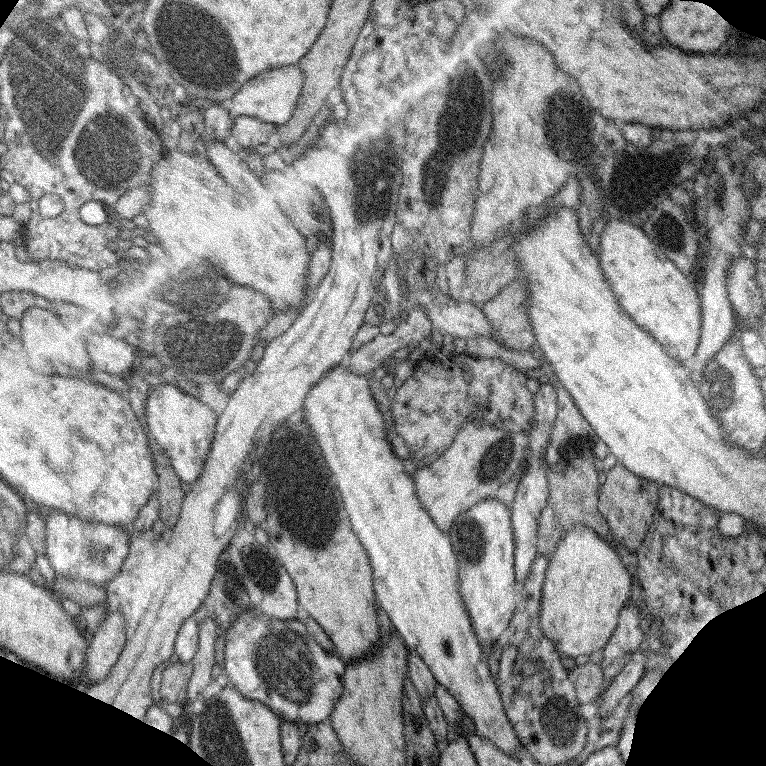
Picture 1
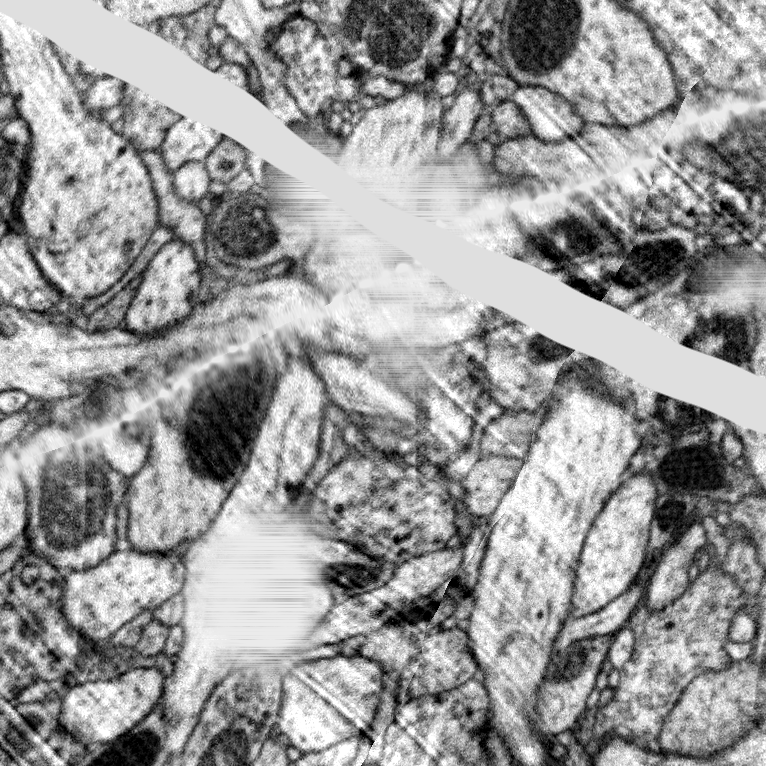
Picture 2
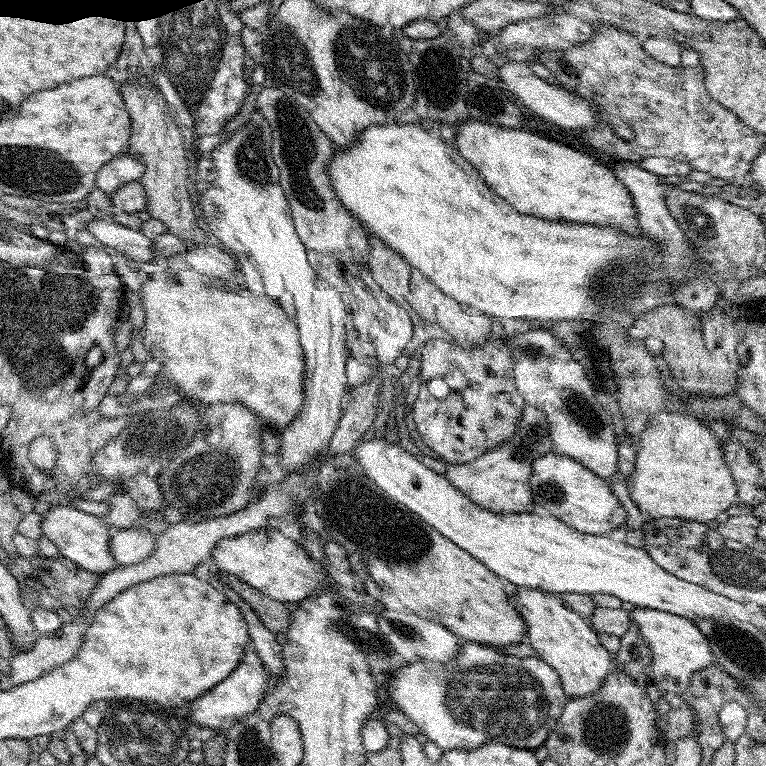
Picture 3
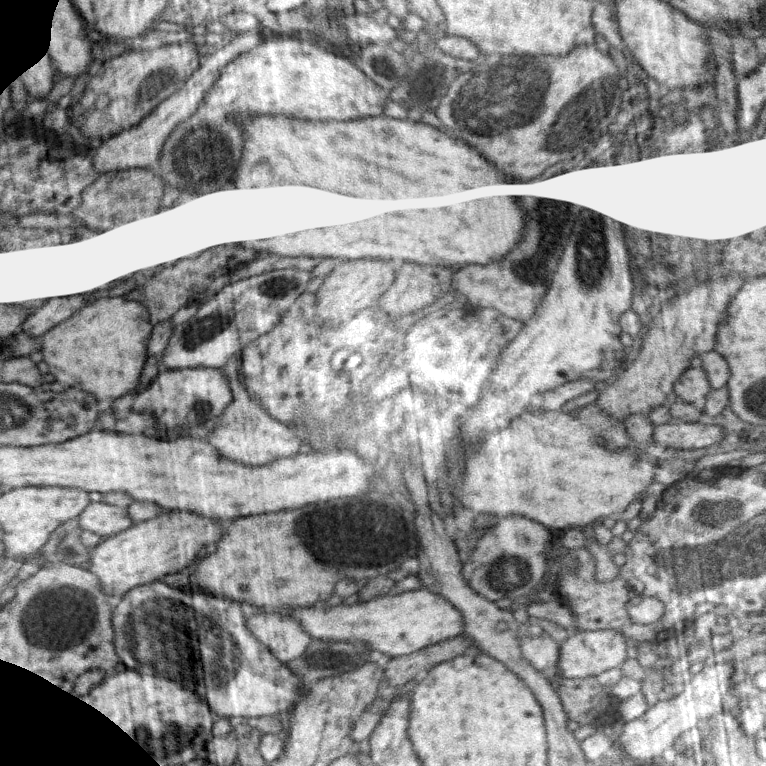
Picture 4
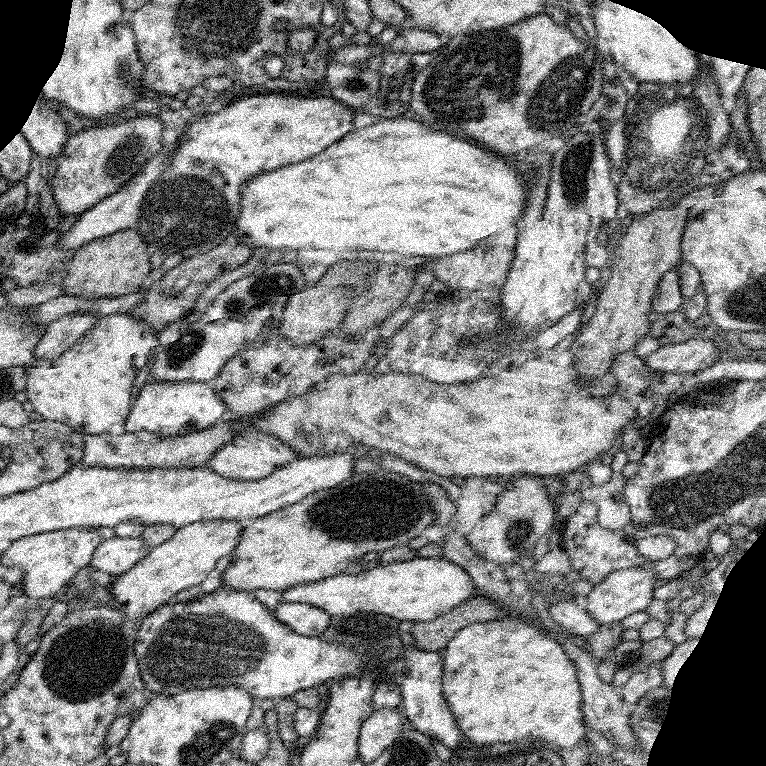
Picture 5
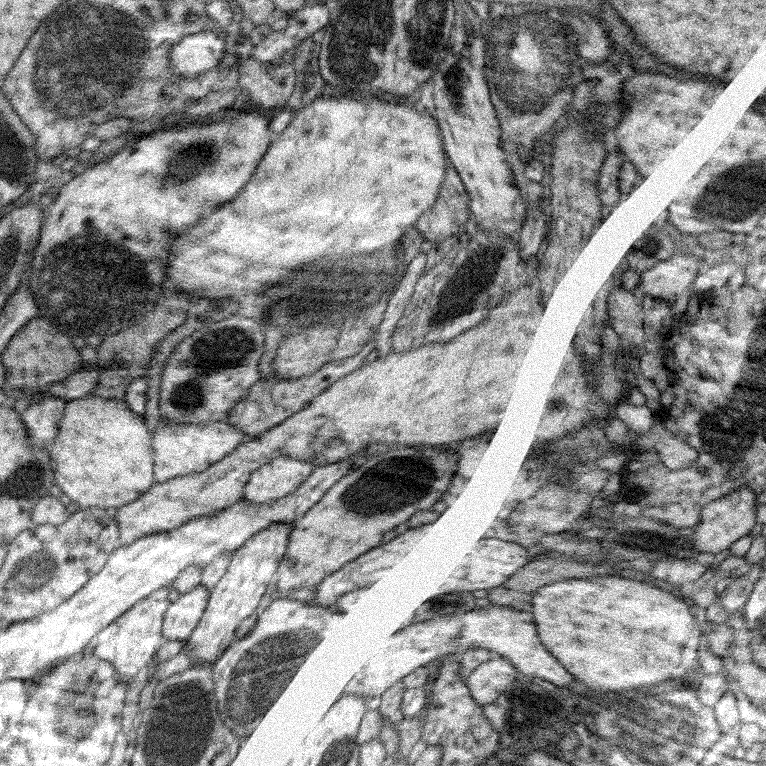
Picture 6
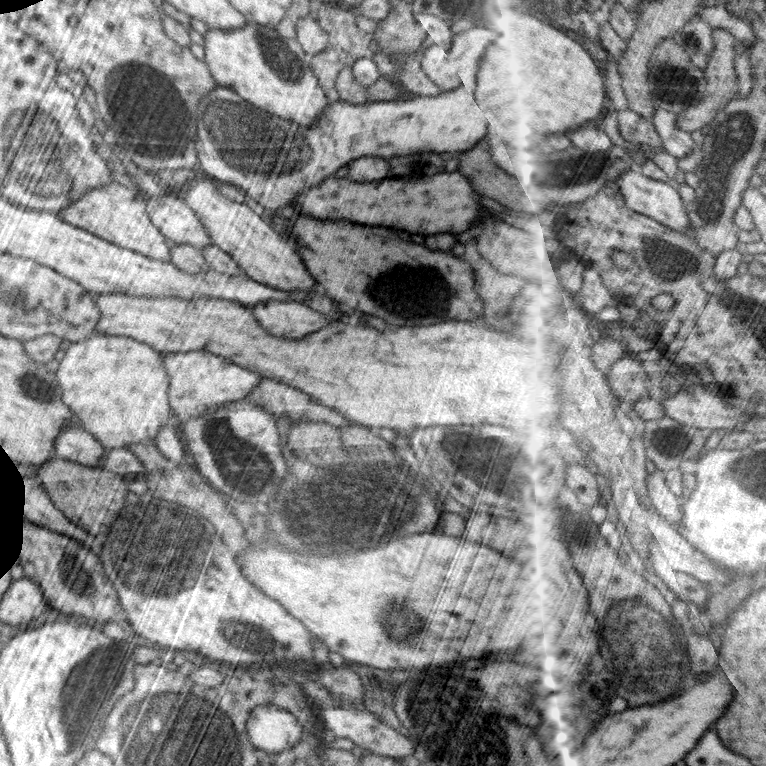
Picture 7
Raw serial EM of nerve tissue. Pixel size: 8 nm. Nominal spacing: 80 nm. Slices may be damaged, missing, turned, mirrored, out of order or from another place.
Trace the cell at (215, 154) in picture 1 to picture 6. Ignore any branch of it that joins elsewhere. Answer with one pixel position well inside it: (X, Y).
(671, 282)

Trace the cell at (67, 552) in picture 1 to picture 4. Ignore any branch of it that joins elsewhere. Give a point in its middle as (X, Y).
(386, 738)

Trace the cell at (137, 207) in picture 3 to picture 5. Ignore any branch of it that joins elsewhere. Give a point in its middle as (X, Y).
(666, 298)

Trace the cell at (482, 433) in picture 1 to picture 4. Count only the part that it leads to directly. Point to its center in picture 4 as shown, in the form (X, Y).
(243, 431)

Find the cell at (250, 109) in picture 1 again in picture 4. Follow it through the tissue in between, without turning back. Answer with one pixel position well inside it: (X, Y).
(713, 365)

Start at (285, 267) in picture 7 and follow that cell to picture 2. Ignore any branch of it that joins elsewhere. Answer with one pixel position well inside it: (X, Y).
(92, 605)

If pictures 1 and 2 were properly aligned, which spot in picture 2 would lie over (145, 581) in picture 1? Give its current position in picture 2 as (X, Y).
(27, 338)

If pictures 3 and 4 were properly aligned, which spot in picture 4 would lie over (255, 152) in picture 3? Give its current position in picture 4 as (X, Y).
(587, 265)

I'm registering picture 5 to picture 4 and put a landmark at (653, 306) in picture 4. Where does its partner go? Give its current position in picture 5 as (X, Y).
(614, 228)

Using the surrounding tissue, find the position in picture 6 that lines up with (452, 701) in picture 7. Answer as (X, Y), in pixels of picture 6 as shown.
(365, 52)

